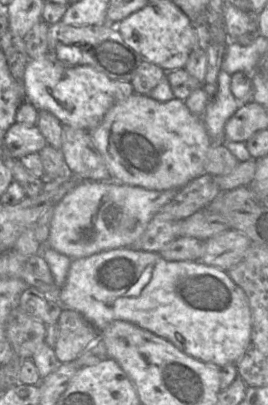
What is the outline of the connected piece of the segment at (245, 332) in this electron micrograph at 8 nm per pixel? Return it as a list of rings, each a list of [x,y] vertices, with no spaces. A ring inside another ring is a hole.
[[[122,247],[103,250],[88,257],[72,259],[65,283],[61,286],[60,298],[64,308],[72,309],[82,314],[99,332],[107,324],[115,320],[123,320],[148,330],[160,336],[185,354],[200,361],[223,367],[229,363],[237,363],[246,352],[251,338],[252,318],[248,298],[241,287],[233,282],[227,271],[207,265],[200,260],[167,261],[158,252],[136,250],[131,247]],[[149,275],[149,281],[139,295],[131,296],[130,288],[143,276]]]

